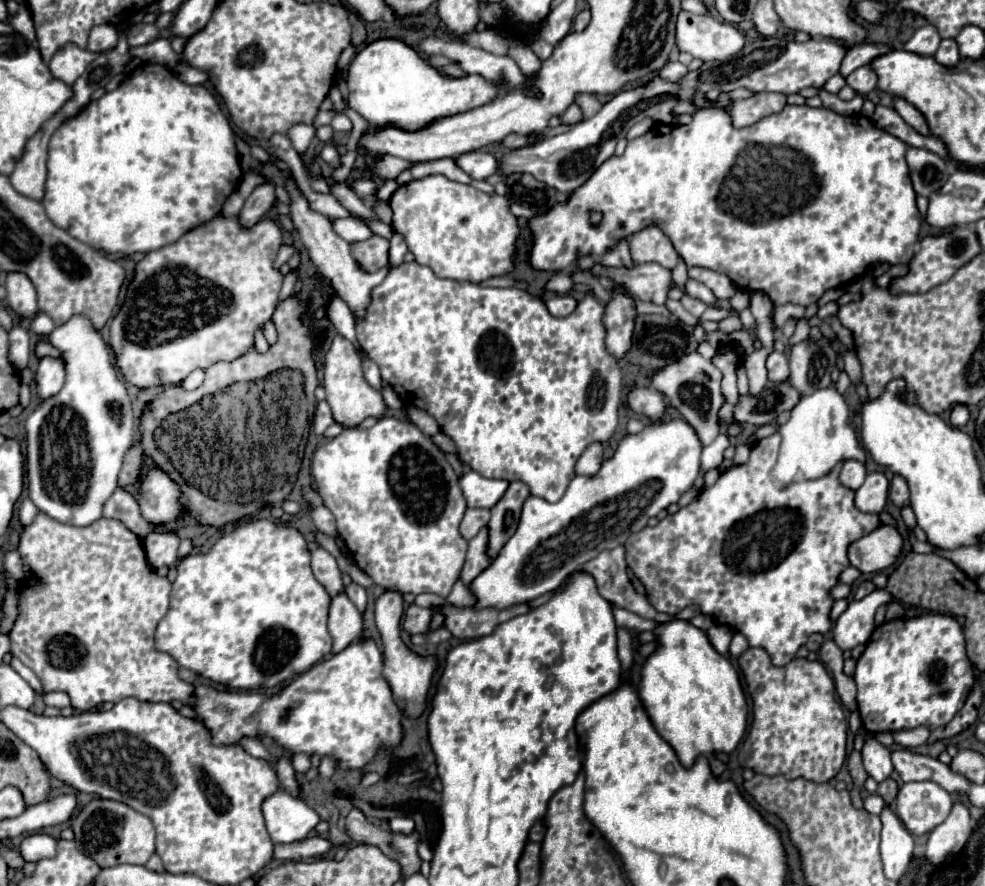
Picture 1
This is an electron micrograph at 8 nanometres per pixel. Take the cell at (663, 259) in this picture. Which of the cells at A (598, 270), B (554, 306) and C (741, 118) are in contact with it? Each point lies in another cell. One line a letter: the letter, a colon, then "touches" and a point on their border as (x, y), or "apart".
A: touches (655, 263)
B: apart
C: apart

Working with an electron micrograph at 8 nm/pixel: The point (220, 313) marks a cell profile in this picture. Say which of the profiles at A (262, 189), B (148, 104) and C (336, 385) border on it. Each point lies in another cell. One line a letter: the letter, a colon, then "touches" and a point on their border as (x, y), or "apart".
A: touches (250, 225)
B: touches (181, 236)
C: apart

